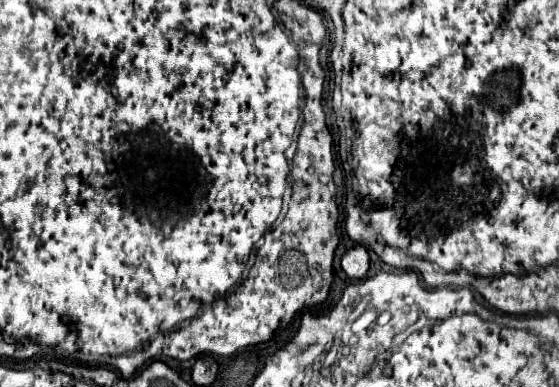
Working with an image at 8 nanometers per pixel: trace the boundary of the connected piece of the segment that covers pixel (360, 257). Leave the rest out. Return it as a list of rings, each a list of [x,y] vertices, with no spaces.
[[[352,247],[342,257],[342,271],[350,279],[362,279],[370,267],[370,255],[364,247]]]

